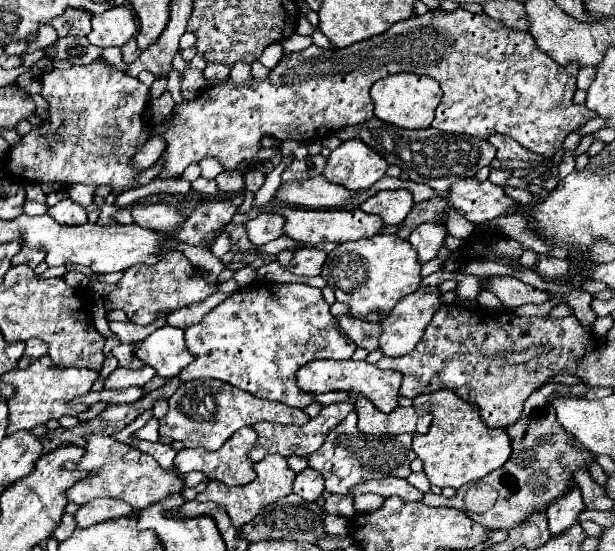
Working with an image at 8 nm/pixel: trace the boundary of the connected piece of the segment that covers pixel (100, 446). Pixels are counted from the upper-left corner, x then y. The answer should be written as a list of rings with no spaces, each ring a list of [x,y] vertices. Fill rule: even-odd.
[[[93,435],[87,440],[85,449],[86,454],[79,463],[76,465],[74,462],[65,464],[65,468],[69,468],[69,470],[97,473],[95,476],[87,476],[87,478],[79,480],[75,486],[71,486],[67,490],[69,502],[75,502],[79,506],[83,506],[95,498],[117,498],[117,500],[131,504],[137,510],[143,510],[149,504],[157,504],[157,502],[169,498],[171,494],[183,492],[183,488],[185,488],[185,482],[175,466],[169,472],[169,470],[161,468],[153,456],[127,446],[113,437]]]

